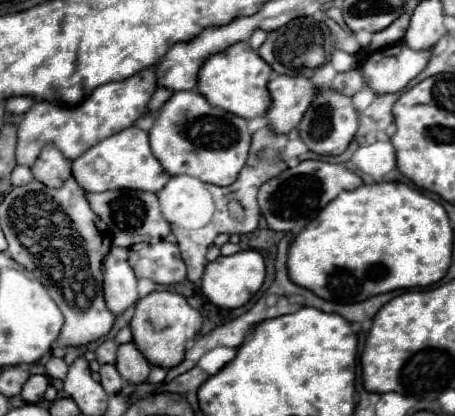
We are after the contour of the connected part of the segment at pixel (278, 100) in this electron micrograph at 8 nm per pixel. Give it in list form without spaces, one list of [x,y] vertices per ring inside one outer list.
[[[277,75],[269,81],[271,107],[267,111],[267,121],[273,133],[289,133],[301,123],[309,101],[317,95],[317,85],[309,77],[285,77]]]

